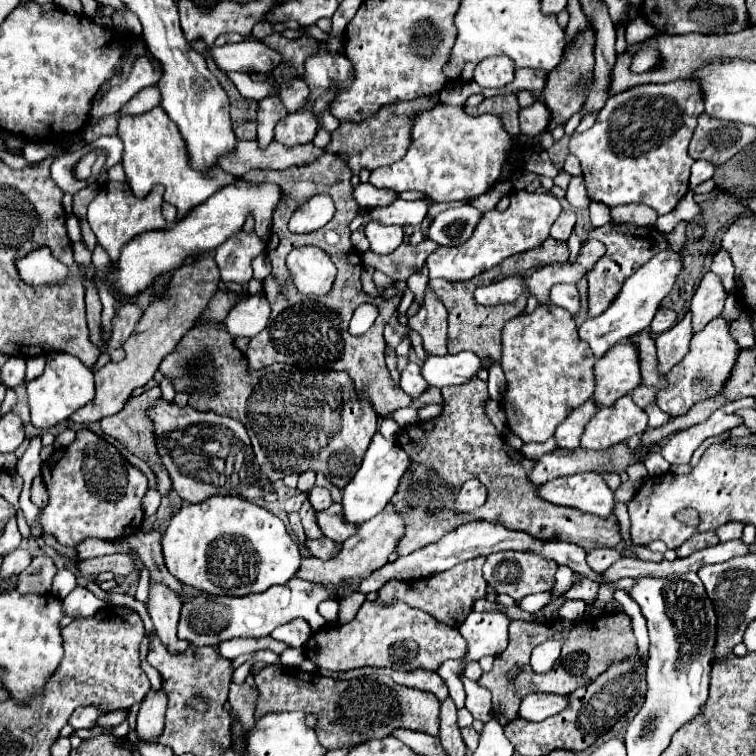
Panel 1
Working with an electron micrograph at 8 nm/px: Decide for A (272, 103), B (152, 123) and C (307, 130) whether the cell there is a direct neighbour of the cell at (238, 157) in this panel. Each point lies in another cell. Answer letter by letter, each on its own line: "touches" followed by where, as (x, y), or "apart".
A: touches (262, 147)
B: touches (227, 172)
C: touches (291, 146)

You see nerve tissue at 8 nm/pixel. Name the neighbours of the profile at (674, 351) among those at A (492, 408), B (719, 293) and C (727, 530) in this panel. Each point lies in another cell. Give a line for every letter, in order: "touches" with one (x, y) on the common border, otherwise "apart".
A: apart
B: touches (691, 320)
C: apart

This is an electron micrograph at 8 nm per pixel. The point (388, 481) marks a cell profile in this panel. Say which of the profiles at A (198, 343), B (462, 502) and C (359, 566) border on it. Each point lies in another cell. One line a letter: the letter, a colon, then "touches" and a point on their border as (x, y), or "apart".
A: touches (362, 460)
B: apart
C: touches (373, 516)

